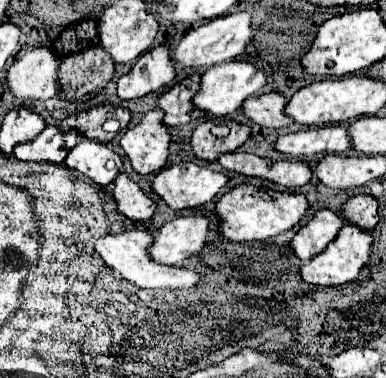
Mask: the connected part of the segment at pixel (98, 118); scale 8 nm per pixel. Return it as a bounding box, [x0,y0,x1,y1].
[61,105,131,143]

